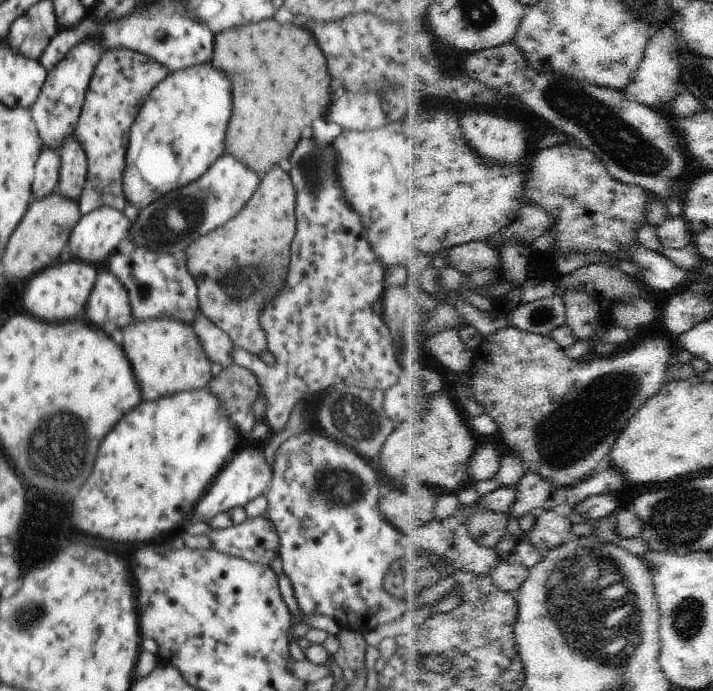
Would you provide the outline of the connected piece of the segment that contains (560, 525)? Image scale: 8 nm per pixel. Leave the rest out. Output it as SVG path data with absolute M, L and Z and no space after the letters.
M543 510L538 512L536 526L530 532L525 532L523 538L532 542L536 548L540 548L543 553L554 550L567 542L570 542L574 523L569 517L562 516L554 510Z

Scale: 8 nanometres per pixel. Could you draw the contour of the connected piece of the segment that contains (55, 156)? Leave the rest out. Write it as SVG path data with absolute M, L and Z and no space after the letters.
M44 148L36 164L36 180L32 186L34 198L46 198L56 192L60 176L61 160L57 150Z

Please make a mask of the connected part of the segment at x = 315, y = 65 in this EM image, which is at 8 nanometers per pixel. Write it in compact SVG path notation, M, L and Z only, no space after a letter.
M274 18L234 26L216 34L212 64L232 76L234 112L226 132L226 150L258 174L288 158L302 132L322 116L330 102L330 74L326 56L314 36L280 34Z

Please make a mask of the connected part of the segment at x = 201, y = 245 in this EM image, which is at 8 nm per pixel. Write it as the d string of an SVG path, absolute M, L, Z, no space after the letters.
M274 166L234 218L198 237L183 252L188 272L198 288L201 314L226 332L234 345L258 358L267 350L260 314L276 292L282 290L288 276L290 244L296 232L294 204L296 192L290 176L280 166Z

